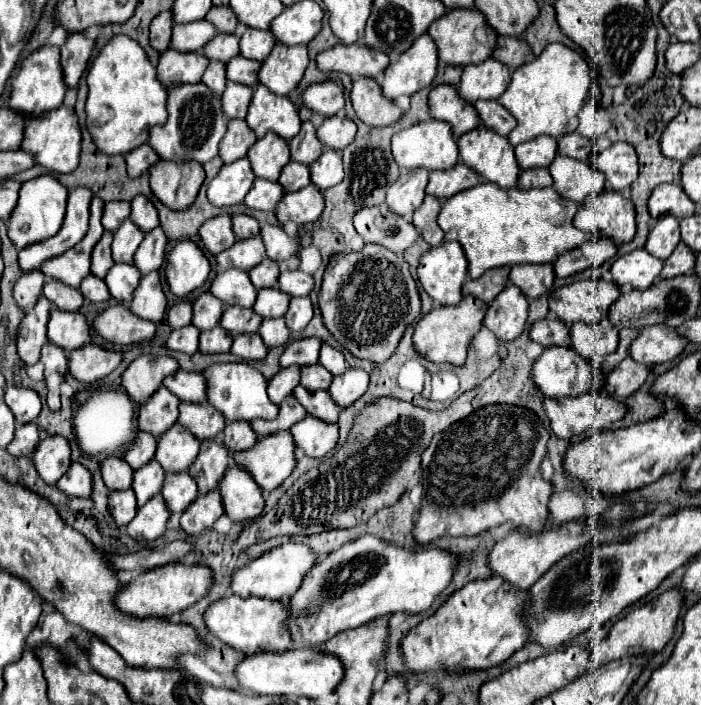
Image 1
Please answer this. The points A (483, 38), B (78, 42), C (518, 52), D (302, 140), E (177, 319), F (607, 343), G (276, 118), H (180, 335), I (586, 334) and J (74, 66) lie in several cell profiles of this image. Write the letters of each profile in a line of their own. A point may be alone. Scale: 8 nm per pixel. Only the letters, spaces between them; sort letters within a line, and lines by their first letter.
A
B J
C
D
E
F I
G
H

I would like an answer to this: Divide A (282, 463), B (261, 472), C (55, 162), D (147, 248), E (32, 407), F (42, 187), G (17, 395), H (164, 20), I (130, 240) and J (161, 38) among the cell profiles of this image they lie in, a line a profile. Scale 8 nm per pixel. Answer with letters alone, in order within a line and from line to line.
A B
C
D
E G
F
H J
I

